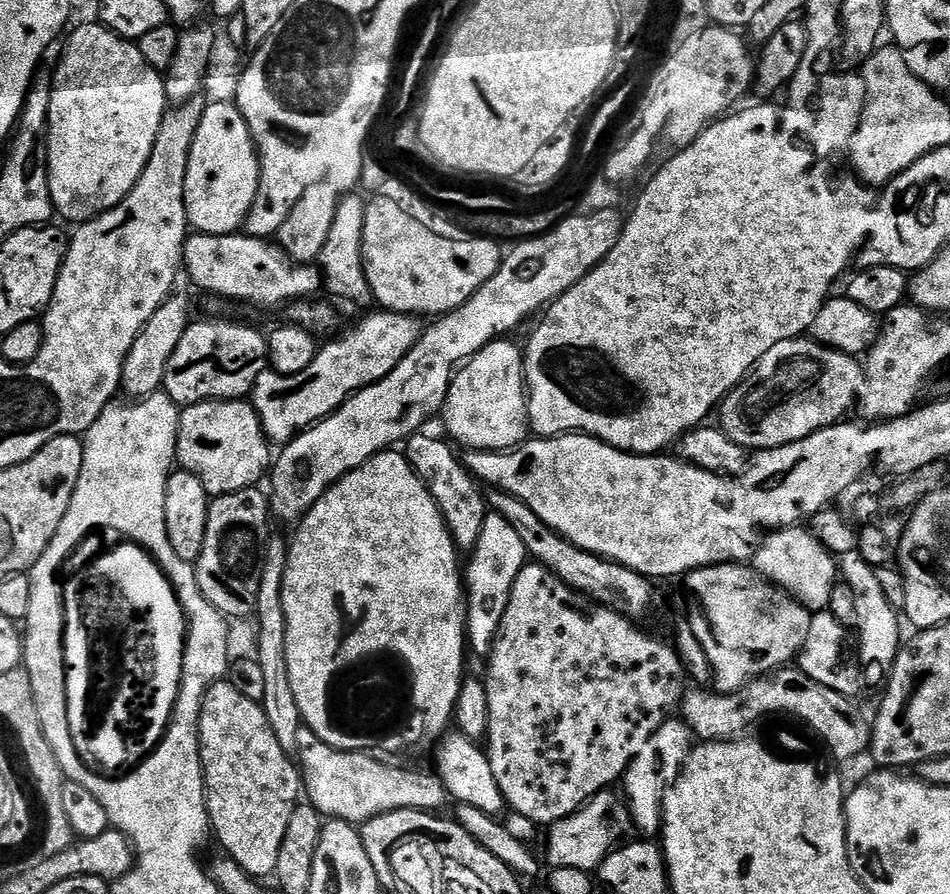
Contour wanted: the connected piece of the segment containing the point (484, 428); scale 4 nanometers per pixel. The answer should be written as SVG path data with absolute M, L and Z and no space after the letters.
M508 338L493 340L453 375L442 417L448 427L447 435L457 445L465 444L465 449L503 452L523 444L529 435L524 352L510 341Z

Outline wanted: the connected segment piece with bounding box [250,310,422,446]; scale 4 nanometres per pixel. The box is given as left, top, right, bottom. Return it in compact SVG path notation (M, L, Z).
M387 310L369 311L345 336L332 340L317 351L314 362L302 374L283 376L271 370L258 374L250 403L273 445L283 446L342 407L355 392L377 384L420 340L422 324L415 316Z

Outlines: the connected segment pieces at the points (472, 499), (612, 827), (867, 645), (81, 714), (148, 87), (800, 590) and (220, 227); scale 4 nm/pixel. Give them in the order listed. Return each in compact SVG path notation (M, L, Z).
M424 435L408 437L402 451L407 456L410 467L420 475L420 481L428 487L457 549L471 550L478 542L478 534L482 534L482 522L486 515L485 493L476 477L464 465L458 452L456 456L457 449L447 439L444 441L436 436Z
M616 790L599 792L573 816L562 818L547 829L549 865L595 873L600 863L625 839L623 836L628 832L628 824L630 828L632 823L632 813L625 797L623 800Z
M859 551L846 553L842 556L842 580L848 583L848 588L852 591L852 600L856 603L856 628L858 633L858 651L863 664L872 676L876 676L880 672L880 668L884 670L891 669L892 663L896 661L896 656L900 653L902 647L902 639L900 640L900 620L897 609L892 607L892 603L886 598L886 594L882 594L882 585L878 582L878 574L876 568L869 564Z
M97 555L89 568L82 569L62 588L63 619L66 621L64 658L68 665L66 700L69 703L70 734L74 738L76 753L82 757L85 764L95 766L108 774L116 774L145 760L164 739L164 734L168 731L168 722L172 719L172 707L180 689L184 644L128 642L130 634L138 628L126 628L126 624L134 624L134 620L128 620L124 612L116 608L114 602L114 596L122 590L120 584L124 584L124 580L116 578L116 574L112 578L106 576L104 562L105 556Z
M99 22L80 24L76 29L74 28L67 33L67 36L69 35L68 41L66 41L67 36L63 41L63 44L65 43L64 53L61 54L56 68L54 67L52 78L47 138L48 181L50 182L50 194L52 195L52 206L55 215L57 217L65 216L68 220L76 220L75 222L87 222L104 212L109 212L114 206L118 206L118 202L122 202L122 198L126 198L126 194L130 194L130 190L134 190L142 170L146 170L146 162L150 162L150 154L154 150L154 138L158 138L158 126L162 126L162 118L170 105L164 93L163 75L156 72L154 66L150 66L150 62L146 62L146 58L142 58L139 43L124 39L124 37L112 32Z
M802 526L779 529L769 536L764 552L756 556L757 571L765 579L791 593L809 611L825 611L831 605L829 602L840 574L835 555L809 529Z
M218 102L209 103L202 114L202 122L198 122L198 134L194 134L194 146L190 146L190 162L186 166L186 186L184 187L184 201L186 202L186 214L189 225L197 233L205 236L230 236L241 231L242 225L250 214L250 206L254 206L254 198L258 194L258 182L260 181L260 156L256 153L256 143L250 134L250 126L246 126L246 118L242 118L240 109L235 103Z

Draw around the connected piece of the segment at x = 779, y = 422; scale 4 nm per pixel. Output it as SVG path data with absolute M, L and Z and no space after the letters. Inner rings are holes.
M811 338L778 342L774 350L766 350L748 377L720 401L718 424L731 440L749 450L786 446L829 428L838 417L847 417L844 415L857 407L865 388L865 369L857 357L817 344Z

